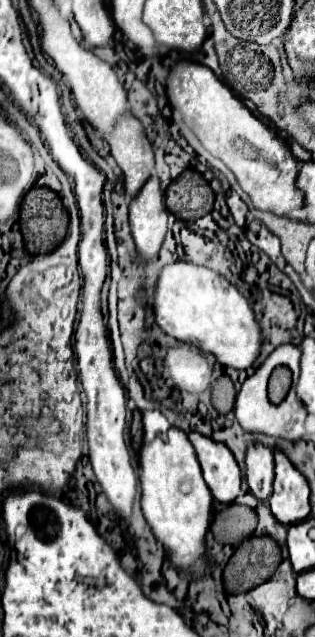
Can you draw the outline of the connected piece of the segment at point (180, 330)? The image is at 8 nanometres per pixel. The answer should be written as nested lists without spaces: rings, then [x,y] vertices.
[[[184,261],[166,265],[156,283],[154,315],[170,337],[212,353],[226,367],[250,369],[260,353],[260,327],[252,307],[230,281],[212,269]]]

